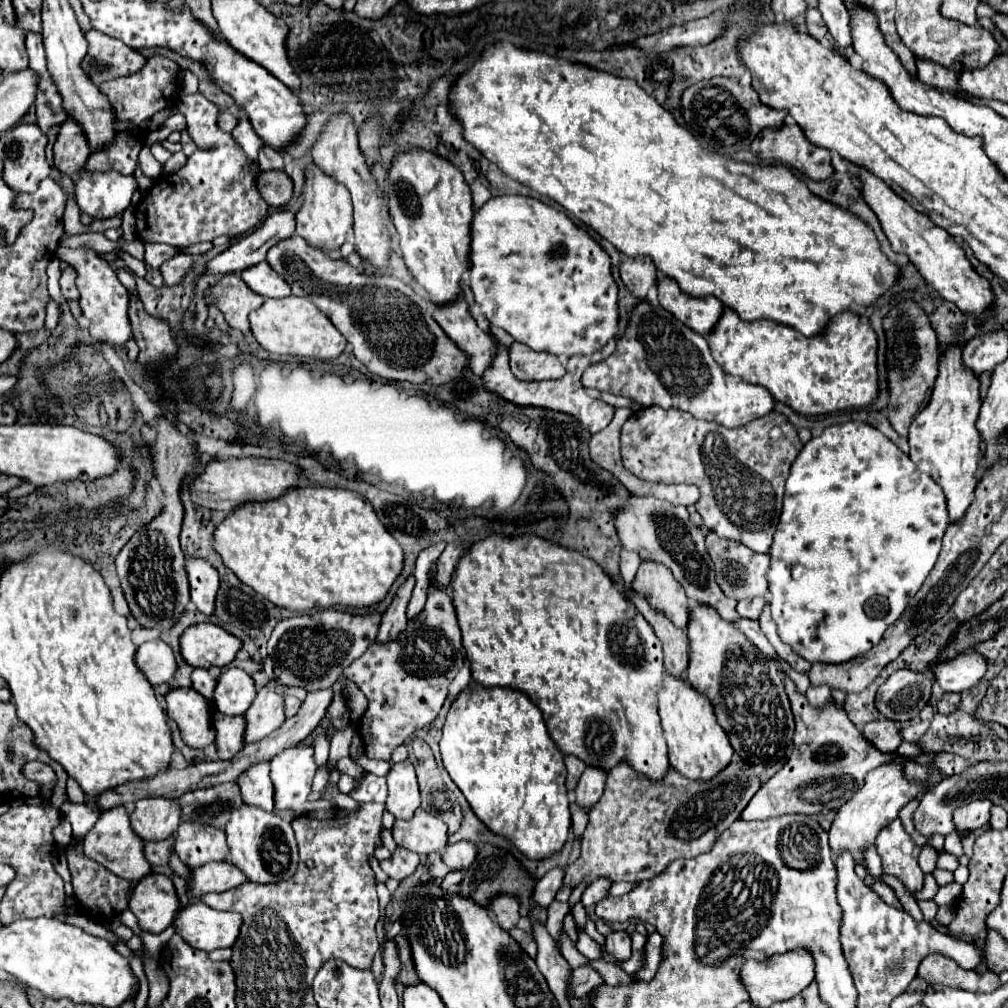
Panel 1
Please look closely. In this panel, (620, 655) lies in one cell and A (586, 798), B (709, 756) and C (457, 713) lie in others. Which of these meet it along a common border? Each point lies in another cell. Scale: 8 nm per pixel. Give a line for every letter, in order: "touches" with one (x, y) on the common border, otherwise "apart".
A: touches (597, 768)
B: touches (660, 722)
C: touches (532, 703)

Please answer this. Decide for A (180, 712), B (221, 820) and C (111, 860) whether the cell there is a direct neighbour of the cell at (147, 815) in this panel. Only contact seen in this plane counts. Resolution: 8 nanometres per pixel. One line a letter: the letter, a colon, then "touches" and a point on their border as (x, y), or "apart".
A: apart
B: touches (179, 809)
C: touches (133, 829)

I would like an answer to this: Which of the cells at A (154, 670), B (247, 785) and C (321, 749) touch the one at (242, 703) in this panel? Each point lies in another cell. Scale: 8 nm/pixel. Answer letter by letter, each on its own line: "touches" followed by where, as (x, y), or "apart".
A: apart
B: apart
C: apart

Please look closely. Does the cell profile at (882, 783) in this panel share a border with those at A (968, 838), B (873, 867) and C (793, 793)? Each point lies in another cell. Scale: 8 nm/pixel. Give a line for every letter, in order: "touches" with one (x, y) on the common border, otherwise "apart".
A: apart
B: touches (866, 851)
C: touches (875, 769)

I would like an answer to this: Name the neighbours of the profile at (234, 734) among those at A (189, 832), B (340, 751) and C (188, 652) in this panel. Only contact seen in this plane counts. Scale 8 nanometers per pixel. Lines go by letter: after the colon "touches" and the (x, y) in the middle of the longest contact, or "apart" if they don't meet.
A: apart
B: apart
C: apart

